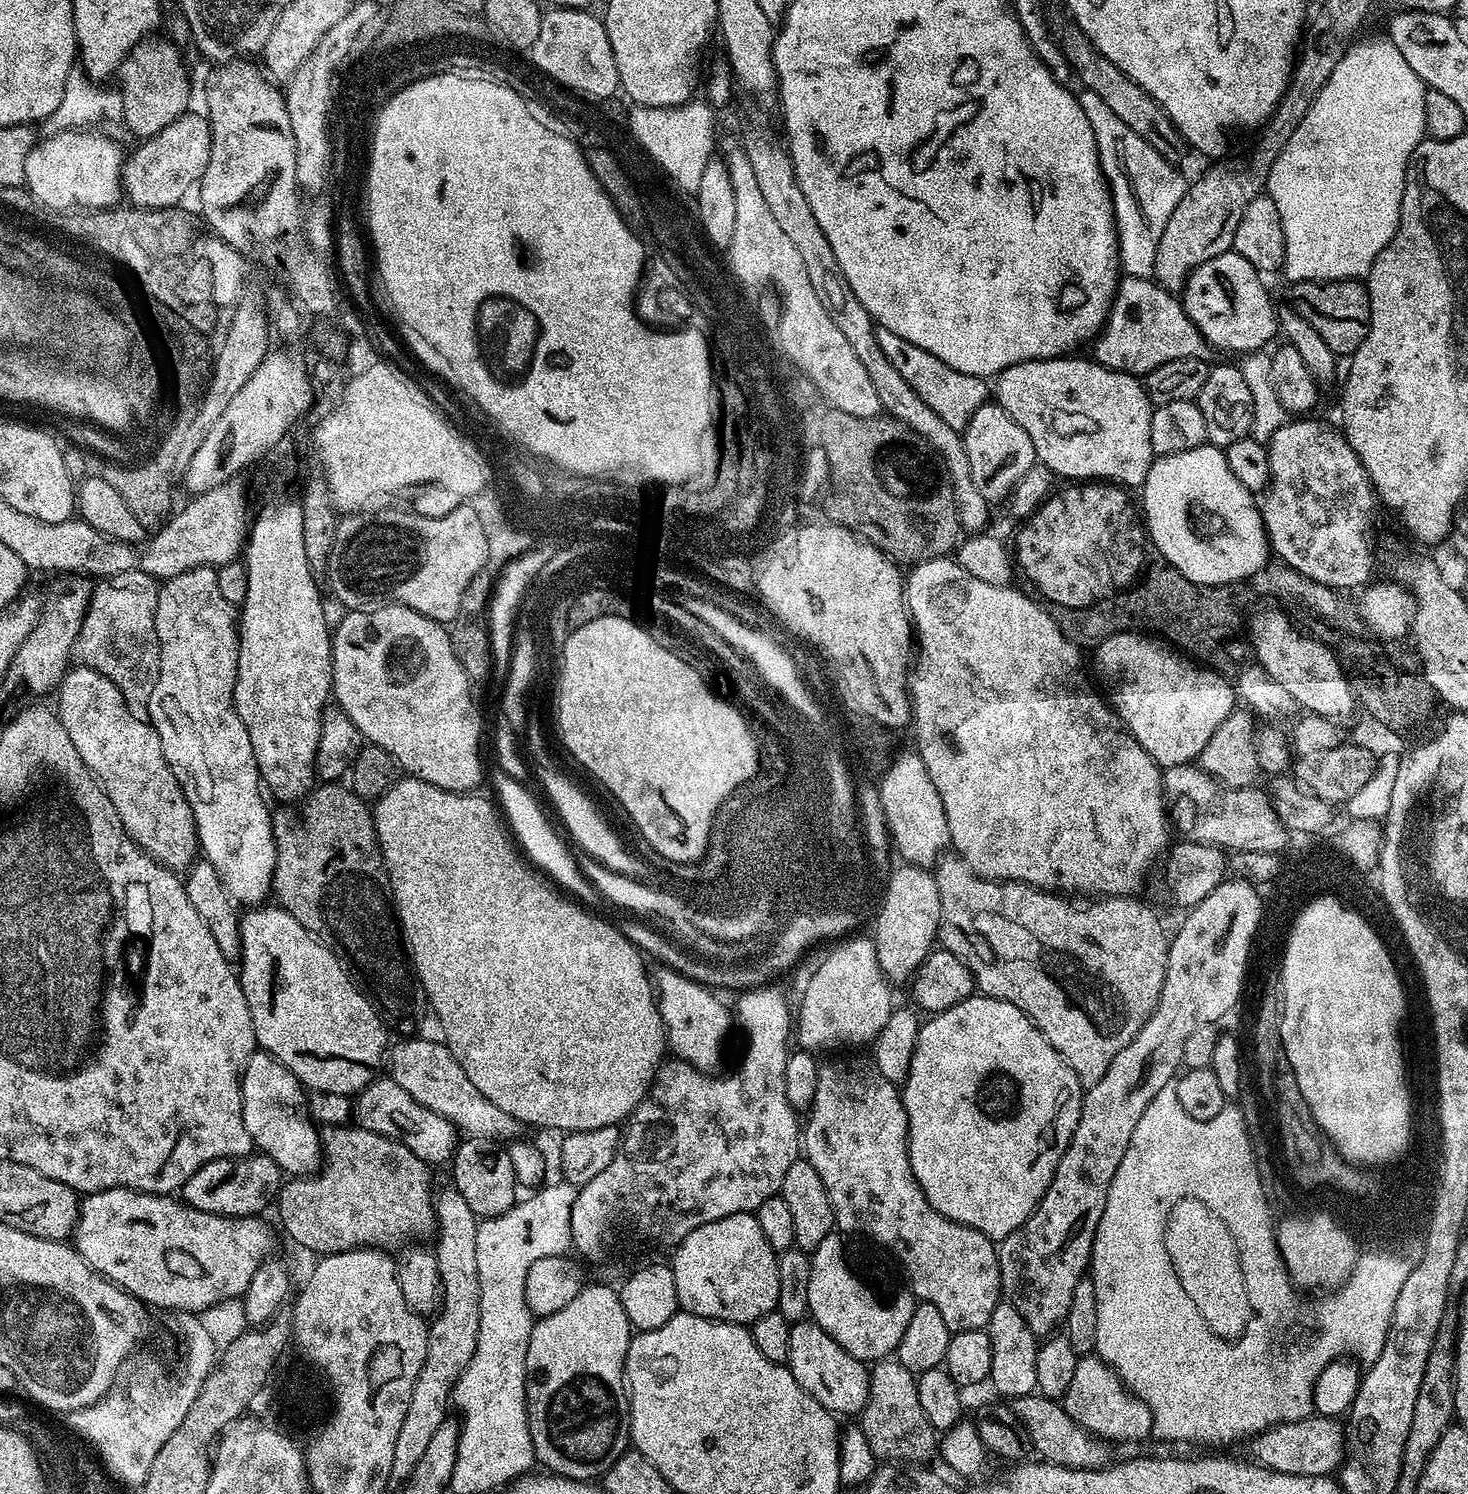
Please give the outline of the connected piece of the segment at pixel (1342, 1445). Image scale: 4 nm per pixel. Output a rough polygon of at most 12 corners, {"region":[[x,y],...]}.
{"region":[[1313,1414],[1251,1437],[1261,1468],[1332,1476],[1346,1428]]}

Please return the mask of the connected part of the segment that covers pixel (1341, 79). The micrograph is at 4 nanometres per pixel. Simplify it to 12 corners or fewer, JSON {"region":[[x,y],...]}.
{"region":[[1353,43],[1268,175],[1282,275],[1394,238],[1425,86]]}

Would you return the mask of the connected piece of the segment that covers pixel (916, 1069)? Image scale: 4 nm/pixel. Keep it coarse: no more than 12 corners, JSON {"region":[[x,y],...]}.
{"region":[[1009,1000],[921,1023],[910,1170],[999,1242],[1046,1194],[1082,1085]]}

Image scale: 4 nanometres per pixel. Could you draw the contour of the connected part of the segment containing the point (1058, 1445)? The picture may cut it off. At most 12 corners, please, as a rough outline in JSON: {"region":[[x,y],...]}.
{"region":[[1013,1396],[1032,1452],[1067,1468],[1106,1468],[1113,1445],[1063,1403]]}

